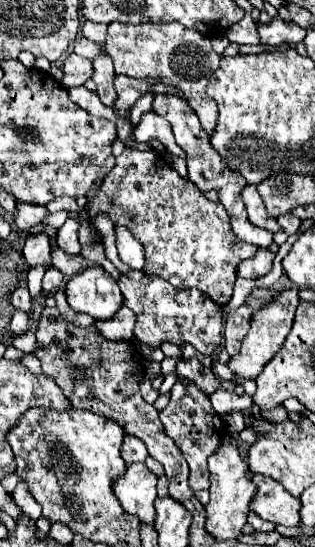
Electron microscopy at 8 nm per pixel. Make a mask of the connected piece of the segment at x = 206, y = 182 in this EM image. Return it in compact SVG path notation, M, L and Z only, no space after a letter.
M156 94L154 98L154 104L152 104L154 112L162 118L166 118L172 126L172 132L174 132L174 138L176 138L176 144L184 150L186 154L186 166L188 166L188 180L192 180L200 192L210 192L210 190L216 190L218 192L218 202L226 208L228 216L230 216L230 224L232 224L232 232L248 242L248 244L254 244L254 246L270 246L274 242L274 234L264 230L264 228L256 228L248 222L248 216L246 216L246 208L240 200L240 192L242 188L246 186L244 178L238 174L238 172L230 172L222 158L212 150L210 142L208 142L208 134L206 130L200 126L200 120L196 118L196 112L188 106L188 102L180 96L172 96L172 94Z

